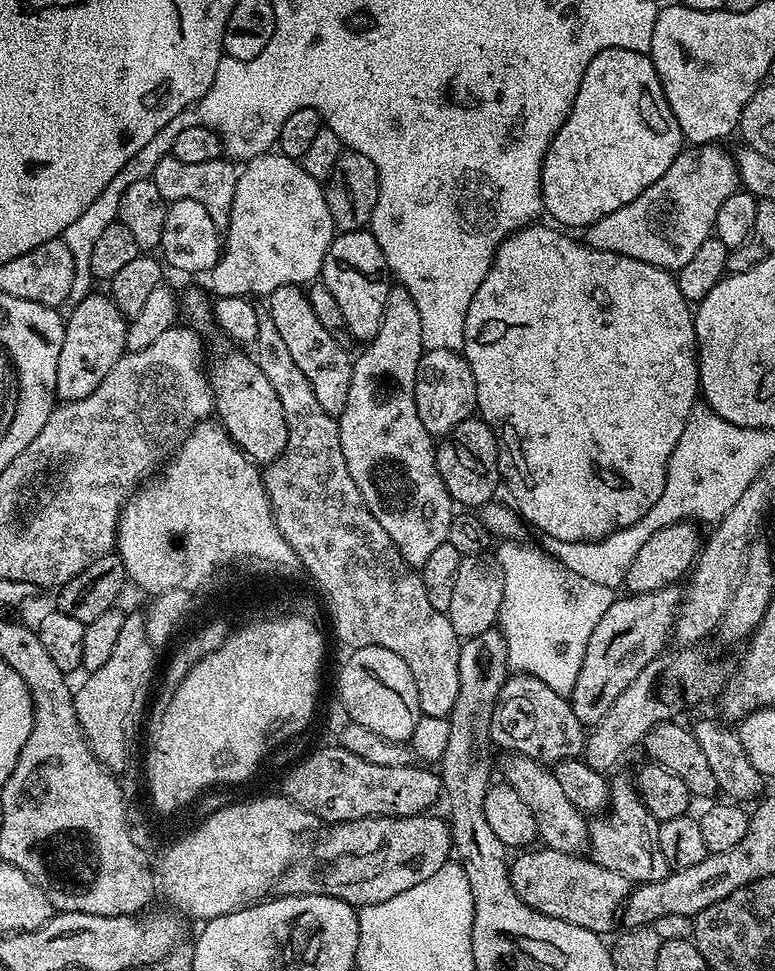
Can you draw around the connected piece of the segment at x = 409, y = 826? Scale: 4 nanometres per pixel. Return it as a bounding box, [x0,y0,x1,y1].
[278,815,454,906]

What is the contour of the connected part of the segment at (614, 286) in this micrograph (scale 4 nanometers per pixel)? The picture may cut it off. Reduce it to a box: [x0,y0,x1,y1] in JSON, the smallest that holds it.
[462,222,700,542]

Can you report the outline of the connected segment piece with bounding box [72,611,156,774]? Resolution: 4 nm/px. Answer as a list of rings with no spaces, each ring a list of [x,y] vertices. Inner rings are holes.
[[[128,612],[118,633],[118,646],[110,654],[110,659],[98,670],[87,673],[84,685],[75,689],[72,705],[78,722],[88,740],[90,750],[109,772],[120,774],[128,764],[128,723],[135,712],[144,708],[148,687],[152,684],[152,667],[155,666],[154,649],[146,634],[144,616]]]

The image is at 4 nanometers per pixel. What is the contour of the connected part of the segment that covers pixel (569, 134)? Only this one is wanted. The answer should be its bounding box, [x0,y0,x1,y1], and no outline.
[540,48,682,230]

